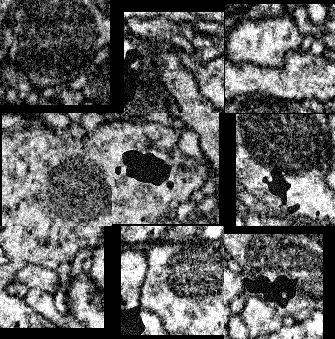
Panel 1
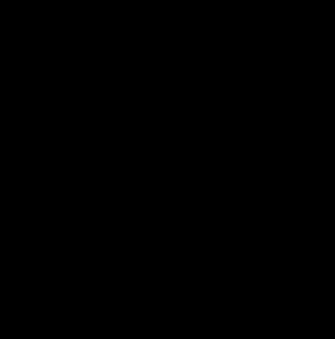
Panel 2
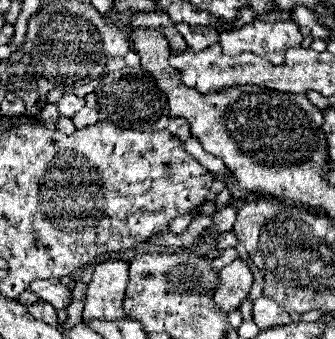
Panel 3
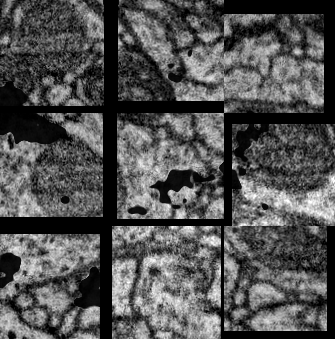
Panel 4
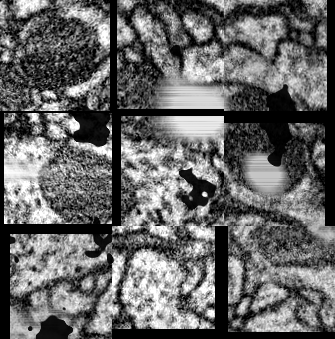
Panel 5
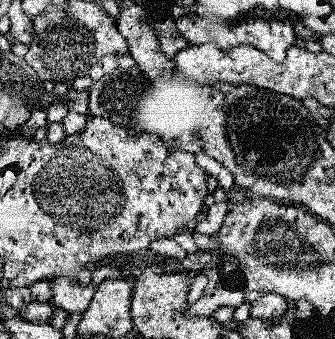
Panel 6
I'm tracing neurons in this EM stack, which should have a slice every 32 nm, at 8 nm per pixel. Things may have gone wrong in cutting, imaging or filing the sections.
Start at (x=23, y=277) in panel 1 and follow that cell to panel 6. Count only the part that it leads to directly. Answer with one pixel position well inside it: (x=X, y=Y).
(x=66, y=295)

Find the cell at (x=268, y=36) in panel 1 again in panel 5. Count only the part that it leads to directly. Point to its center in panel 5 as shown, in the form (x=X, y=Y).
(x=261, y=31)

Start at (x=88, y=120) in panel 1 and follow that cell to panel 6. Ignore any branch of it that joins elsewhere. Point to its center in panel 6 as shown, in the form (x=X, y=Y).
(x=73, y=123)

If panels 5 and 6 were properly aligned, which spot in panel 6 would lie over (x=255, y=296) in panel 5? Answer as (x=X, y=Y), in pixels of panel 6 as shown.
(x=255, y=302)

